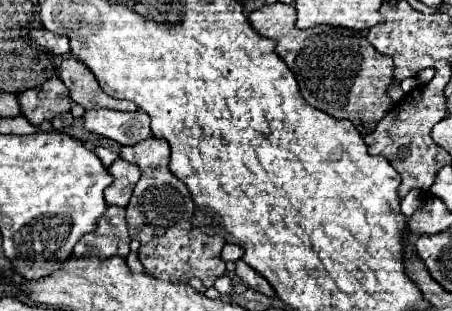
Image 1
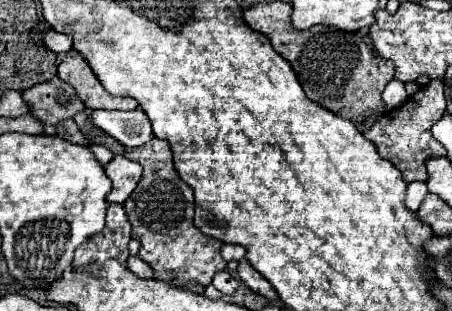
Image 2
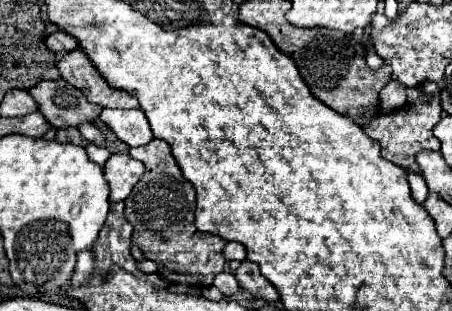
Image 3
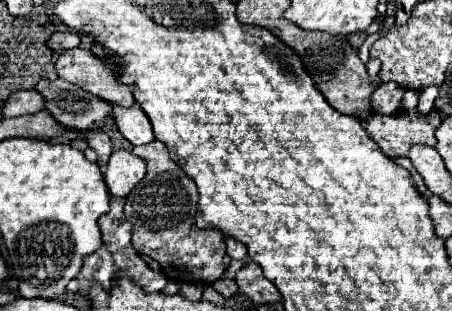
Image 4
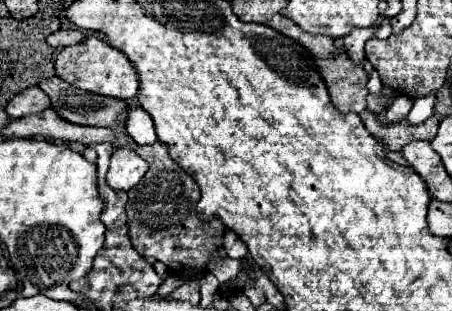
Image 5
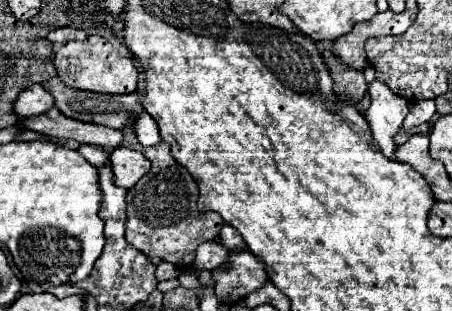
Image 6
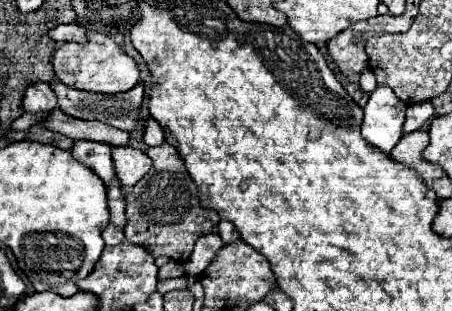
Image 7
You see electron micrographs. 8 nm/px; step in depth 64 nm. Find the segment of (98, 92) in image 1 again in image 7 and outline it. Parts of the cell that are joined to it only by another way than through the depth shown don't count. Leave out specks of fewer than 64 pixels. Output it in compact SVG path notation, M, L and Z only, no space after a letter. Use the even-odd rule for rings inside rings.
M87 30L86 36L88 36L88 42L84 44L66 42L56 50L54 54L56 78L70 88L88 90L88 92L118 94L118 92L126 92L134 88L140 80L140 70L138 70L136 60L124 54L122 48L106 34L100 34L96 30Z

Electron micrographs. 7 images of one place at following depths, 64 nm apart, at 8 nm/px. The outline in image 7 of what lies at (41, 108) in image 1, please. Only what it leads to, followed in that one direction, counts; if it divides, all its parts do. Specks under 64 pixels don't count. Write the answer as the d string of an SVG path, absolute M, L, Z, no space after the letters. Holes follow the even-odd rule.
M62 82L52 84L52 90L58 96L58 108L64 110L68 116L80 118L80 120L100 120L106 122L114 128L132 132L138 128L138 120L140 120L140 108L144 102L144 86L136 84L132 90L122 92L122 94L94 94L94 92L84 92L84 90L76 90L76 88L68 88Z

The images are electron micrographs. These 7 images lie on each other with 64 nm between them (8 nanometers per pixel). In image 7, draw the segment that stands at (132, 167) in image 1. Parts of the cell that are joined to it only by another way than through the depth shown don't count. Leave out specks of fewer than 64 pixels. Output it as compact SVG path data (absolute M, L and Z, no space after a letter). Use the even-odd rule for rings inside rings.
M116 146L112 160L122 186L134 186L152 168L152 160L148 160L146 152L132 146Z

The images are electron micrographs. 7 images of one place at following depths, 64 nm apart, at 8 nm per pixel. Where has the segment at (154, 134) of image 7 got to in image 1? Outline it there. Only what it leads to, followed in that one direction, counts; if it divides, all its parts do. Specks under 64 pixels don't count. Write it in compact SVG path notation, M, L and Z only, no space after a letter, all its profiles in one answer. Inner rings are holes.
M138 108L136 112L86 110L84 126L90 132L96 132L120 142L122 146L132 146L152 136L148 114L142 108Z

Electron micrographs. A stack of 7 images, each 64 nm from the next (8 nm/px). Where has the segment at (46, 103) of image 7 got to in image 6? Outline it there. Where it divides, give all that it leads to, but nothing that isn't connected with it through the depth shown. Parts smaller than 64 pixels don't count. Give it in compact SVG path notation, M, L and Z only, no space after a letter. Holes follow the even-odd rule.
M34 84L18 96L18 100L14 102L14 112L18 114L18 118L30 118L48 112L48 108L52 106L52 94L42 84Z

